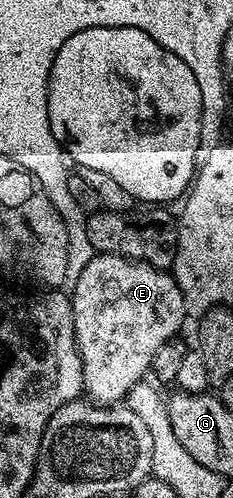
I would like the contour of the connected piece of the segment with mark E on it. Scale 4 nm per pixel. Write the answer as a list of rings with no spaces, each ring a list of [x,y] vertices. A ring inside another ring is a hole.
[[[97,253],[83,275],[72,282],[73,330],[83,367],[83,393],[88,400],[106,407],[124,402],[132,389],[142,384],[141,376],[153,367],[155,355],[178,336],[187,318],[185,296],[172,272],[157,269],[146,261],[131,261],[114,253]]]

